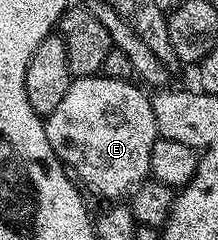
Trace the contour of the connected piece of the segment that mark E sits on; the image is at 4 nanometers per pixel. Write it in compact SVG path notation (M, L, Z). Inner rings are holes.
M101 73L83 79L75 78L60 105L56 105L56 109L52 109L52 113L44 119L48 145L52 145L59 159L79 180L82 178L94 190L91 192L95 196L106 201L125 200L135 187L144 182L150 174L152 145L160 137L150 104L151 96L141 86L138 88L134 85L130 81L110 79Z

